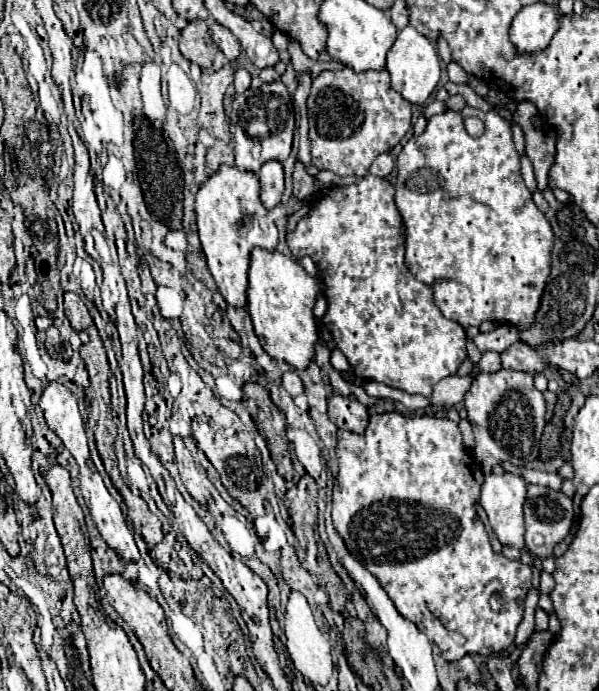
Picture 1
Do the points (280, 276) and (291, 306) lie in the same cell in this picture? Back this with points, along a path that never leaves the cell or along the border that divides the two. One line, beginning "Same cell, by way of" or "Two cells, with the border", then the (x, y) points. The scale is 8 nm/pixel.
Same cell, by way of (290, 291)

